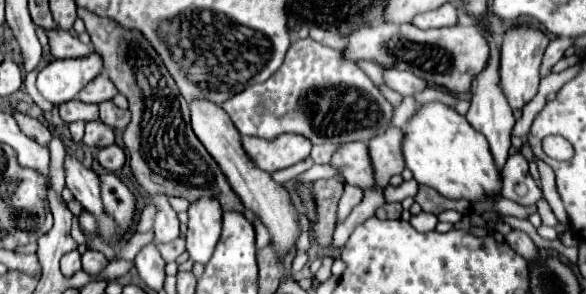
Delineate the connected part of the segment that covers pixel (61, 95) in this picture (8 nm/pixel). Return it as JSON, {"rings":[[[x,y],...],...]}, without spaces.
{"rings":[[[90,54],[88,58],[52,60],[38,74],[36,88],[48,102],[58,106],[74,100],[78,92],[100,72],[102,72],[102,60],[98,54]]]}

